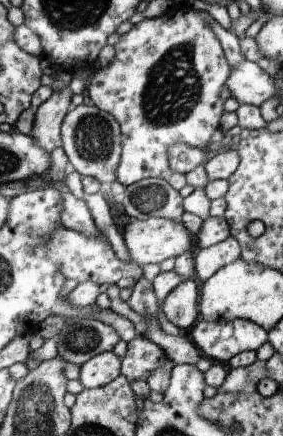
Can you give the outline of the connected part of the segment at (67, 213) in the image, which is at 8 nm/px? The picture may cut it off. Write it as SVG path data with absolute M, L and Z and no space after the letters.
M60 184L61 200L61 223L71 230L81 231L81 234L89 236L99 236L100 231L96 226L96 221L84 200L75 198L68 188Z

